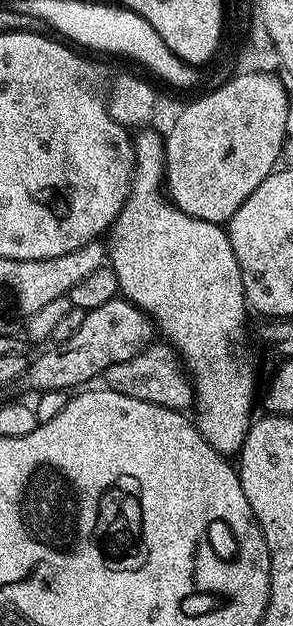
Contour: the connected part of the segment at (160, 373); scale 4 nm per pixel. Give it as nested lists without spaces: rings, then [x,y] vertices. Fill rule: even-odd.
[[[163,340],[153,341],[151,346],[138,352],[138,356],[130,356],[130,360],[106,368],[102,382],[107,389],[122,392],[122,396],[134,396],[134,400],[146,400],[146,404],[158,404],[171,410],[187,411],[194,402],[194,391],[184,363],[174,347]]]

